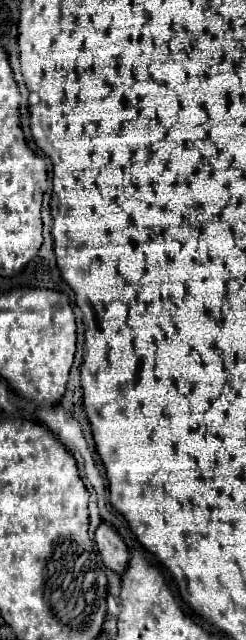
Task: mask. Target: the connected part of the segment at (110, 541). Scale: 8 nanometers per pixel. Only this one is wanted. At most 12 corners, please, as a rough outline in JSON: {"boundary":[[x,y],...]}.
{"boundary":[[106,523],[96,529],[96,545],[108,569],[122,575],[128,549]]}

